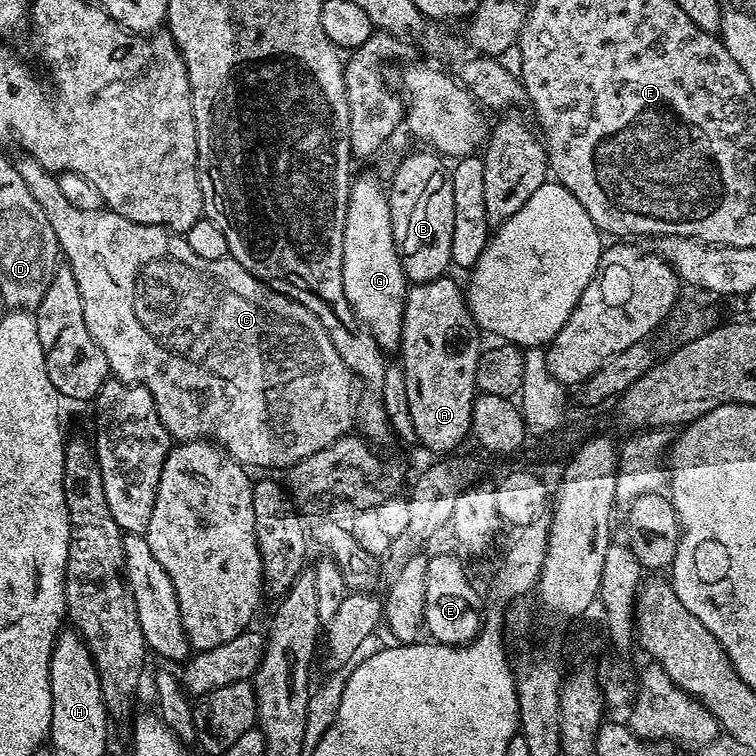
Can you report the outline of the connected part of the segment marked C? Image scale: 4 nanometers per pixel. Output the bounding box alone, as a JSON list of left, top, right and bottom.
[18,158,354,470]

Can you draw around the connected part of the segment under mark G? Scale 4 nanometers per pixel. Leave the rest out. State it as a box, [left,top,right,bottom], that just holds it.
[342,176,410,353]

